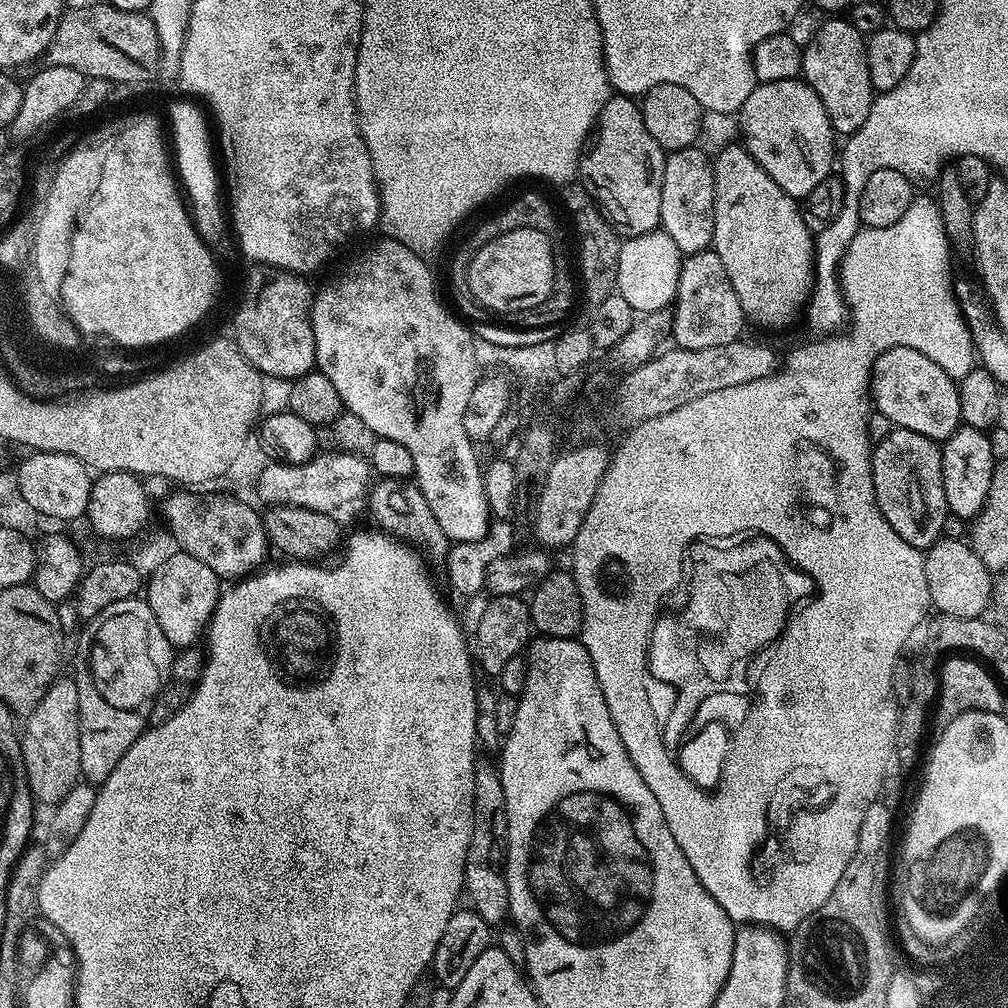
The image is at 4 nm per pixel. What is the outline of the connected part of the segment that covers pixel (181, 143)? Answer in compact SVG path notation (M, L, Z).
M181 97L172 101L168 106L168 116L170 118L168 124L171 135L172 132L174 134L174 138L172 137L174 168L179 183L187 196L190 215L196 232L209 247L218 248L218 245L226 238L228 218L225 207L224 210L222 208L220 198L220 188L222 192L222 180L221 177L220 180L218 178L220 172L217 163L215 166L212 156L212 148L214 152L214 138L213 135L212 138L210 136L212 128L207 113L202 112L203 107L193 99Z

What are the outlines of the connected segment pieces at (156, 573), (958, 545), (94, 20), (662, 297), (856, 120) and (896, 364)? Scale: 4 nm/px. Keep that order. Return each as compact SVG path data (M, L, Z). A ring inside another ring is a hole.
M179 550L173 551L173 553L173 556L165 555L160 563L151 569L152 577L146 580L146 592L148 588L146 599L158 626L162 630L165 641L169 645L173 644L173 649L183 650L193 647L197 643L195 640L199 636L201 639L205 635L212 613L215 612L216 604L222 595L222 587L220 588L222 580L204 562L200 562Z
M941 538L937 540L924 552L924 570L928 599L931 607L939 615L974 620L989 607L994 580L973 550L971 543L963 539Z
M110 2L104 4L92 4L81 8L65 11L64 17L60 19L60 25L52 44L48 47L46 60L49 65L57 64L78 70L85 78L88 78L88 50L94 50L96 38L108 38L122 50L130 52L132 56L141 58L160 57L160 42L158 30L154 28L152 17L144 12L127 12L118 10Z
M662 230L647 232L646 234L625 239L621 243L619 252L618 278L616 279L617 295L625 298L626 302L638 314L669 307L676 297L683 257L683 253L678 250L674 240Z
M828 18L824 25L812 36L812 41L803 49L804 67L802 79L822 98L826 114L832 123L833 133L847 138L854 135L866 117L874 99L874 89L870 82L870 70L864 53L865 37L844 18Z
M906 346L886 350L872 363L870 400L875 411L886 414L886 418L890 418L890 422L895 427L914 430L914 434L922 434L937 442L946 440L962 424L959 389L954 385L953 378L944 373L942 366L938 366L938 362L930 362L926 354L918 350L910 350Z

